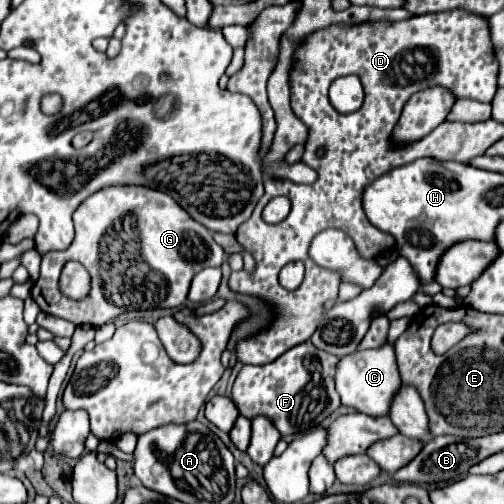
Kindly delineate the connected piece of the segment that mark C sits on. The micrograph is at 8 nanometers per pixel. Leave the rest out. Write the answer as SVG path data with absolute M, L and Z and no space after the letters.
M386 341L382 347L354 351L352 355L340 357L338 365L336 365L334 381L336 381L336 391L340 395L342 405L352 407L352 409L372 415L372 417L388 415L388 403L392 401L396 387L400 387L400 375L398 375L394 347Z

